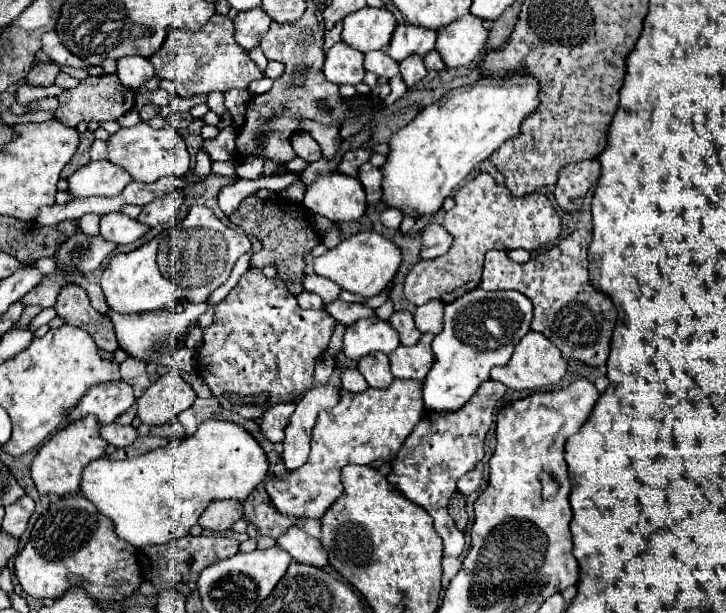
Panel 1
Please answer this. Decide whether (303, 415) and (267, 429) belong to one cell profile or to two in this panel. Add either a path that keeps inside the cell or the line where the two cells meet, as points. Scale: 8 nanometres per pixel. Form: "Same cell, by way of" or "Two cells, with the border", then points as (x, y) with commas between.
Two cells, with the border (283, 442), (284, 432), (287, 428), (287, 425), (289, 424), (291, 415), (295, 410), (296, 402)

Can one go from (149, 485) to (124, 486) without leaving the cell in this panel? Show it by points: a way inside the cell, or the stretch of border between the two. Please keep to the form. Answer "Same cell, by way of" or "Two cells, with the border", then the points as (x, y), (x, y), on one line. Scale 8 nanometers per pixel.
Same cell, by way of (136, 487)

